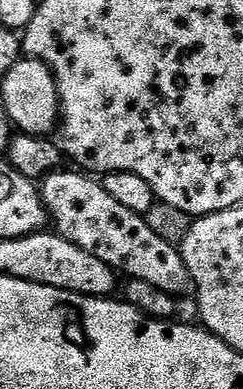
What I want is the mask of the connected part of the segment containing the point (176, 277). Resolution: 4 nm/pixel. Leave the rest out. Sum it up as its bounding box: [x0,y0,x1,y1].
[39,168,191,296]

